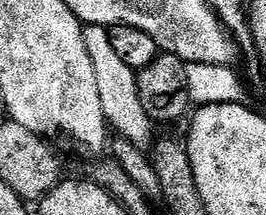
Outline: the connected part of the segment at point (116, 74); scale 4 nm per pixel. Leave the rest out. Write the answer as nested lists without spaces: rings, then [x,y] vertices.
[[[88,26],[84,30],[85,45],[89,49],[89,57],[93,57],[93,73],[97,73],[97,90],[101,93],[101,109],[105,109],[105,117],[112,132],[118,133],[122,138],[128,139],[129,142],[138,145],[146,145],[152,142],[151,130],[153,124],[151,118],[145,113],[145,109],[141,105],[141,97],[139,96],[139,80],[136,72],[129,69],[129,65],[125,65],[125,61],[121,61],[121,57],[117,57],[117,53],[113,49],[113,44],[109,41],[109,30],[106,27]]]

